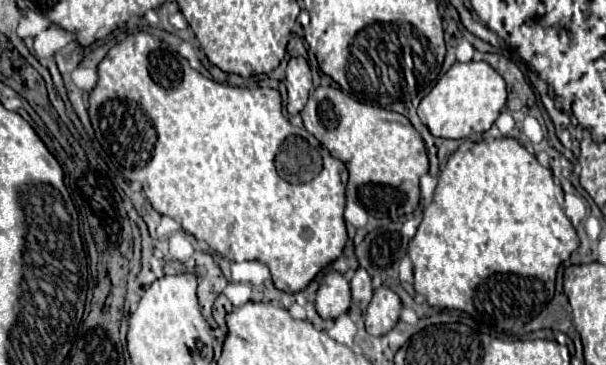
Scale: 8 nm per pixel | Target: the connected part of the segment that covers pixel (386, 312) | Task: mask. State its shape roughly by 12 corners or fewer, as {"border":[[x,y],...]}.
{"border":[[375,289],[365,313],[367,333],[389,333],[399,321],[399,295]]}

